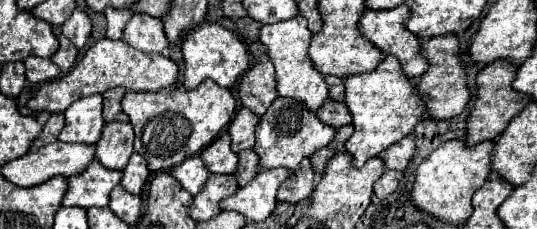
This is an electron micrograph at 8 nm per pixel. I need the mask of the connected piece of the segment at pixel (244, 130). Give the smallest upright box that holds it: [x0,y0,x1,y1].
[228,108,260,154]

